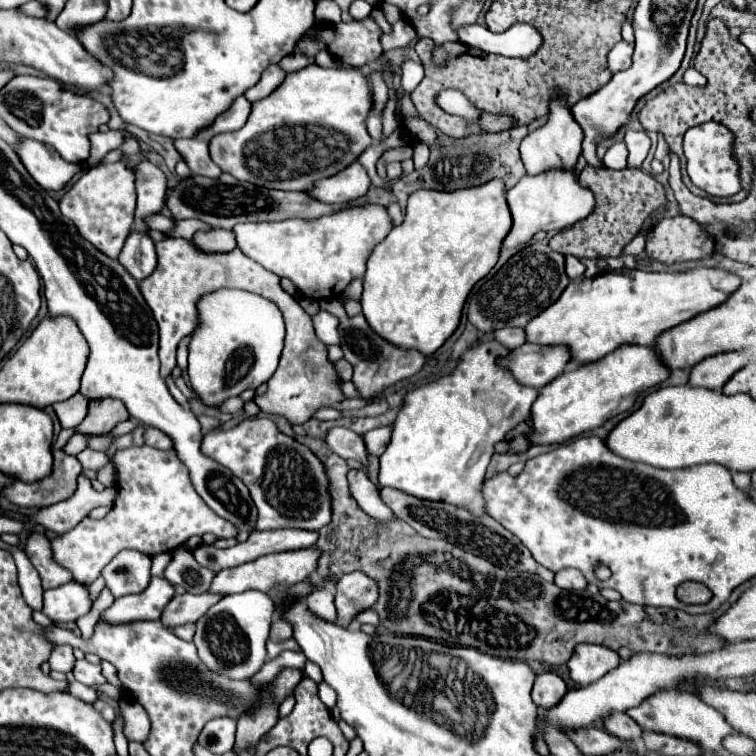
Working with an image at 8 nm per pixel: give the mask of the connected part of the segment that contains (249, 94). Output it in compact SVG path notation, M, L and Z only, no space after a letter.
M271 65L271 67L267 67L263 71L263 75L261 75L257 85L253 85L253 87L249 87L245 91L245 97L249 101L259 101L259 99L267 97L269 93L273 93L283 79L285 79L285 71L281 71L277 65Z

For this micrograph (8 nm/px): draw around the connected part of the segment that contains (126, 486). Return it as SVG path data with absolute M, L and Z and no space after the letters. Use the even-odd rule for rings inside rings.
M141 445L117 451L113 461L119 469L119 499L107 517L85 517L75 529L59 535L53 541L35 531L27 537L25 553L41 575L43 589L69 583L73 577L83 585L91 585L103 567L123 549L157 555L173 551L193 535L215 533L219 539L235 537L233 524L203 505L203 499L199 499L191 485L183 485L183 463L177 459L175 451L161 451L151 445Z

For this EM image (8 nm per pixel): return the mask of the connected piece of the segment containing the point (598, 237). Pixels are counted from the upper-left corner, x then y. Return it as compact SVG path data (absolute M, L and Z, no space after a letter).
M585 167L579 175L579 185L589 189L595 195L595 209L589 217L577 221L573 227L563 229L551 237L549 247L559 251L561 255L575 255L577 259L621 257L625 245L629 245L631 239L641 231L645 219L653 211L667 207L667 197L665 197L663 185L659 181L655 181L653 175L645 175L639 169L613 171L607 167L599 167L599 169Z

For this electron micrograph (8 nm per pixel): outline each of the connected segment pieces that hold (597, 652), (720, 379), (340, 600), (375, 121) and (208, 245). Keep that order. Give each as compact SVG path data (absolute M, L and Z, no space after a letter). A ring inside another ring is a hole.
M581 643L579 647L575 647L575 653L567 663L569 677L577 685L591 685L617 665L619 655L615 651L589 643Z
M737 351L707 357L705 361L697 363L691 369L689 385L705 387L705 389L715 389L715 387L721 389L723 383L727 383L727 379L731 379L731 375L735 375L735 371L739 371L745 365L747 365L747 359Z
M353 571L335 583L335 609L341 627L349 627L351 621L365 609L371 609L377 599L375 581L367 575Z
M369 115L367 117L367 131L371 135L371 139L377 143L381 137L381 117L379 115Z
M213 228L210 231L203 231L193 235L193 243L207 253L215 253L215 251L231 251L236 246L235 236L232 230L222 228Z

